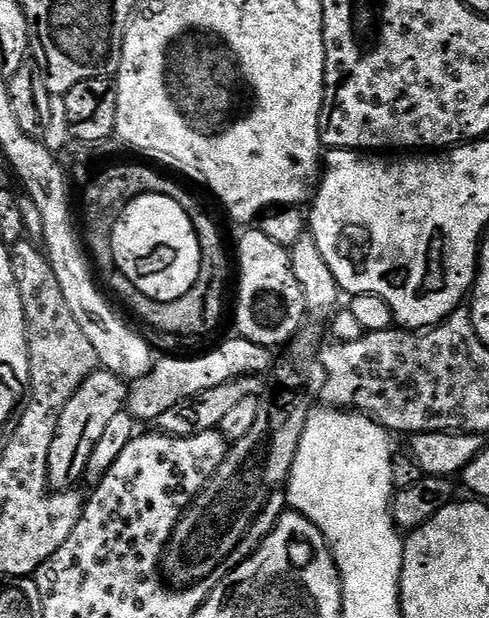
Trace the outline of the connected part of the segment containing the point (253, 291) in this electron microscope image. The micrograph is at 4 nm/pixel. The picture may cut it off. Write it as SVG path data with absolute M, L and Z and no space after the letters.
M244 230L240 236L240 268L238 264L238 276L240 272L240 305L236 308L236 328L243 339L254 342L260 348L267 348L269 350L276 350L276 347L281 344L281 346L287 345L296 336L297 332L301 331L305 327L306 321L304 321L304 316L308 312L308 307L306 306L306 298L302 294L302 286L298 286L298 278L294 278L294 270L292 269L292 257L290 255L289 249L278 246L278 242L272 241L271 238L266 238L266 234L262 234L258 230Z

